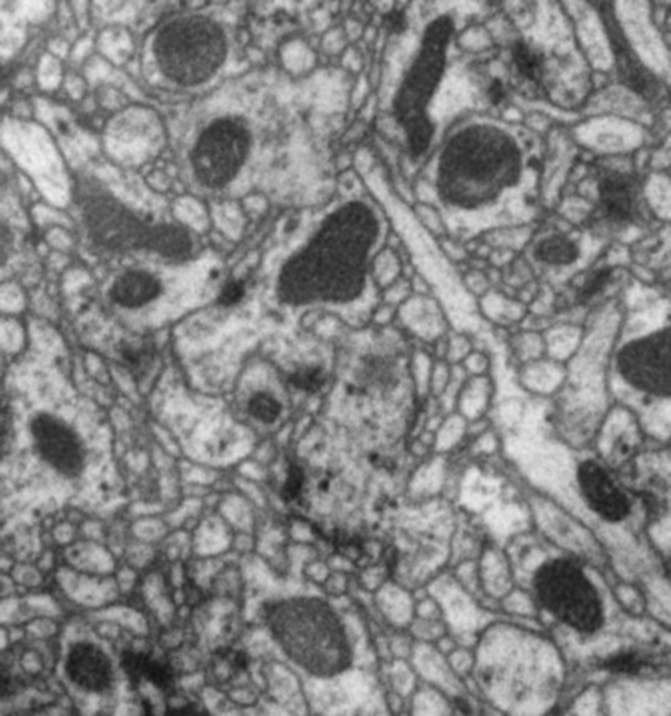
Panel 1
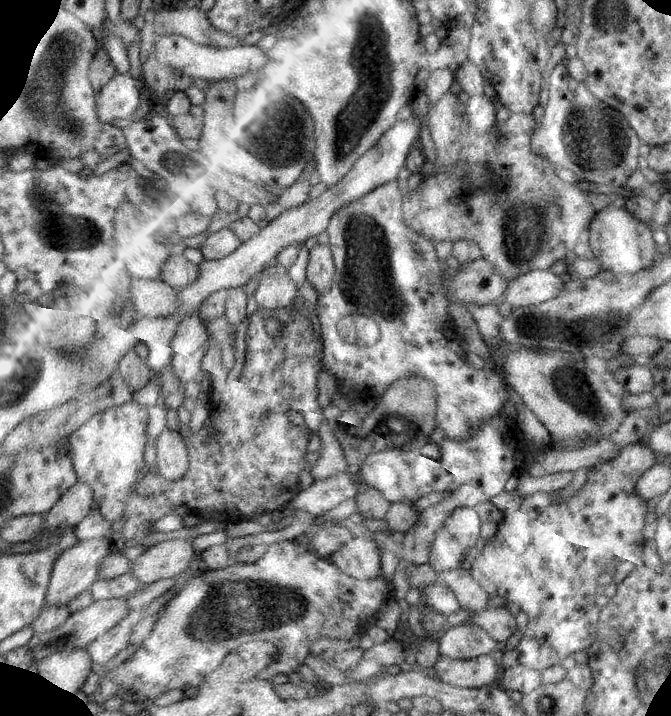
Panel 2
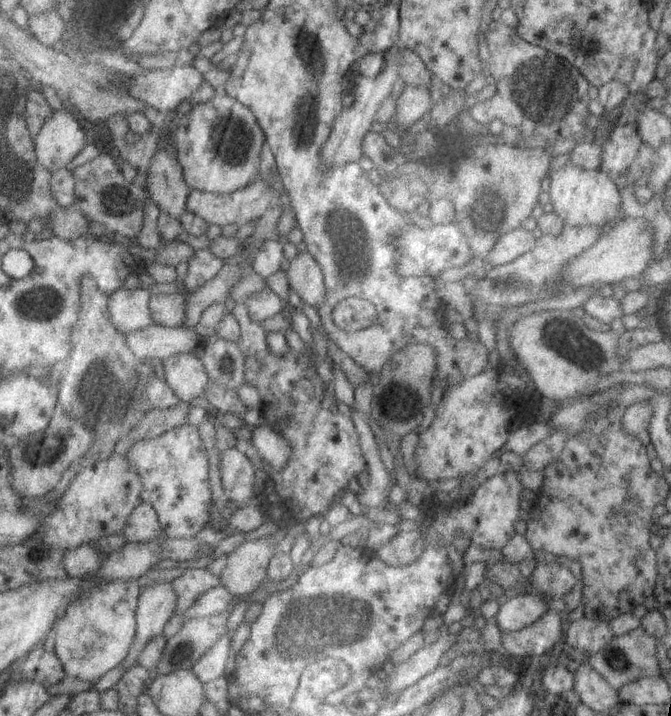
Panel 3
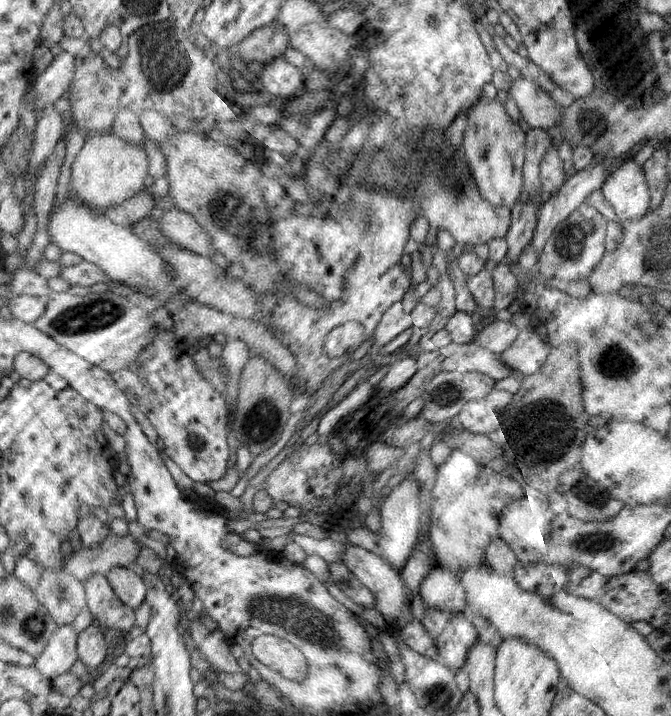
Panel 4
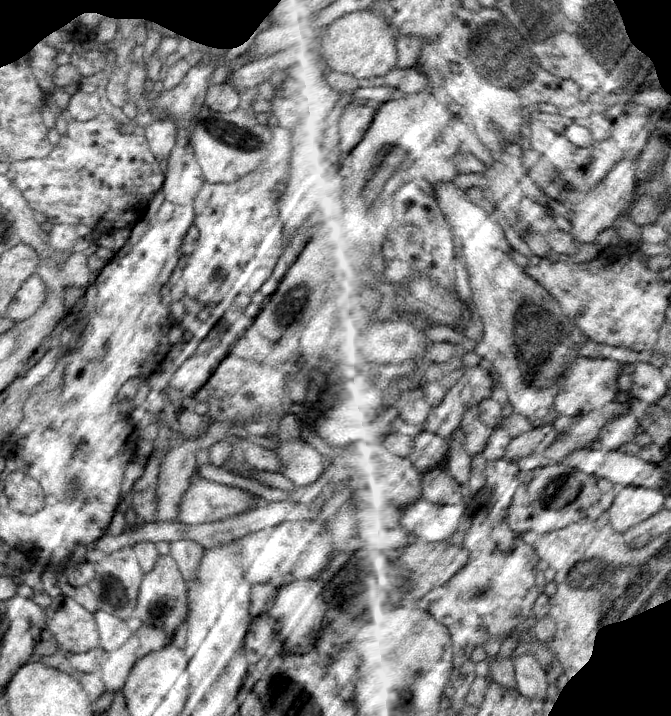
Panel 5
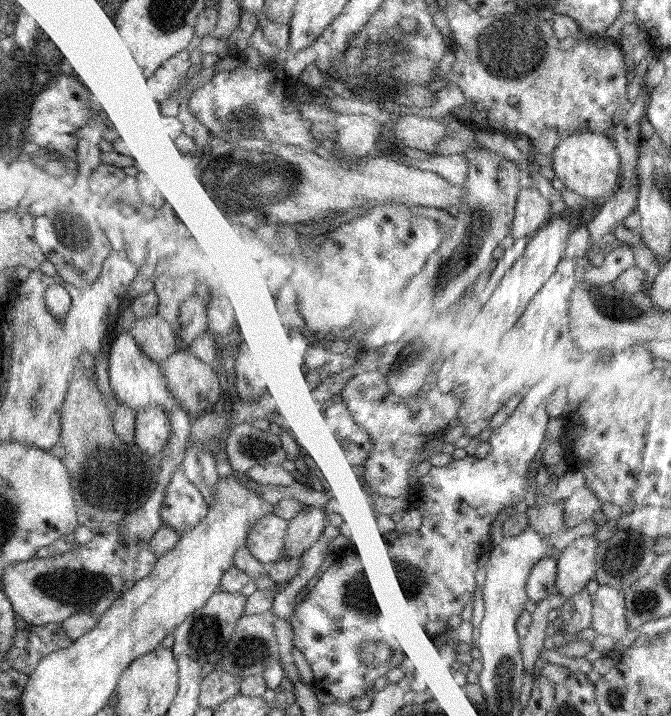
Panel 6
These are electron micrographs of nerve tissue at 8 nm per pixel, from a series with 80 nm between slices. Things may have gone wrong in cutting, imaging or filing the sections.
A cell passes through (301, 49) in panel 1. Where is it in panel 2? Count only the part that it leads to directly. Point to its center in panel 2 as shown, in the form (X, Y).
(481, 111)

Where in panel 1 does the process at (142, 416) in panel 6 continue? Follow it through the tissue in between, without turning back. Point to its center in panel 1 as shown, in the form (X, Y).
(474, 397)

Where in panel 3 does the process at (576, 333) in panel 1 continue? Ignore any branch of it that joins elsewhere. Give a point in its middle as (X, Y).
(128, 308)

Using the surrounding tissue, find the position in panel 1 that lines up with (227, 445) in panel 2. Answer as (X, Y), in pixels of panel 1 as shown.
(366, 459)

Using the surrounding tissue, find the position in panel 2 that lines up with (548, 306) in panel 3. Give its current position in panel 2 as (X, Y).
(572, 357)

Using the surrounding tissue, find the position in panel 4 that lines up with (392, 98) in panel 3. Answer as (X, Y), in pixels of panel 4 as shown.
(294, 60)

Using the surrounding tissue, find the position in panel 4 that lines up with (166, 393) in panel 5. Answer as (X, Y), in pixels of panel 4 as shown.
(266, 525)

